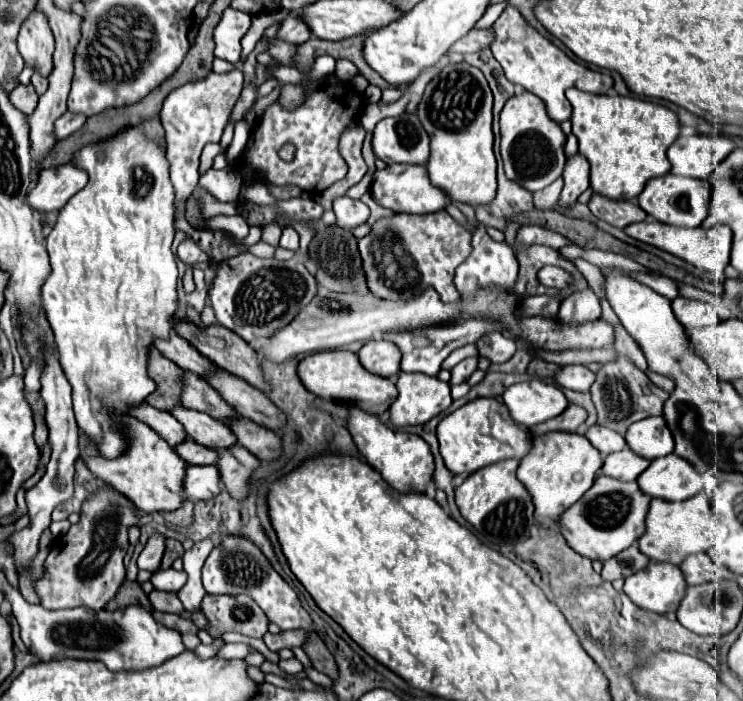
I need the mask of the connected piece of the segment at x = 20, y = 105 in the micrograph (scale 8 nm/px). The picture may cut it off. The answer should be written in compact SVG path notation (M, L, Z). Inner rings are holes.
M27 84L27 86L17 86L17 88L9 94L9 100L11 100L11 104L13 104L17 110L21 110L23 114L29 116L29 114L37 108L39 96L37 96L33 84Z

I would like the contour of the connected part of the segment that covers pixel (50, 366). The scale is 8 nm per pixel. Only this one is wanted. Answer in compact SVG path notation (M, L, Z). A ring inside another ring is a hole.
M51 354L51 362L47 360L45 370L41 374L41 398L45 402L47 414L45 422L49 428L49 444L51 444L51 458L47 464L45 476L31 488L27 490L27 506L29 506L29 526L15 532L9 542L15 546L15 562L17 568L27 564L35 554L37 554L37 544L39 536L43 530L49 528L51 524L51 512L55 506L61 502L69 500L73 496L73 476L75 476L75 460L79 458L79 426L73 416L73 404L71 404L71 386L67 378L63 376L63 370L57 362L57 354Z

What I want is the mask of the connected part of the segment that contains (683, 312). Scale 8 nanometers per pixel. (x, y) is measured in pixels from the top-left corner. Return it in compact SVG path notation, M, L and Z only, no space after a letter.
M677 296L673 300L675 316L685 328L703 328L719 322L719 316L715 308L709 302L699 302L699 300L687 300Z

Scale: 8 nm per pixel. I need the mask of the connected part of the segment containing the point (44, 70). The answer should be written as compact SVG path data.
M33 10L25 18L17 44L19 54L23 56L27 66L35 66L43 76L51 74L51 56L55 50L55 40L49 20L43 12Z

